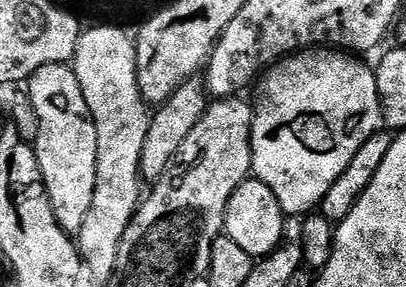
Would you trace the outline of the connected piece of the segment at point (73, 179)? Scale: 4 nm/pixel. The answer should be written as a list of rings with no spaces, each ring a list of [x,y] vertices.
[[[60,64],[38,70],[26,83],[25,93],[37,112],[39,131],[33,145],[51,207],[59,227],[72,236],[78,235],[81,224],[85,224],[89,204],[93,204],[93,188],[97,180],[97,128],[89,112],[89,104],[85,104],[85,92],[81,92],[81,84],[77,84],[74,69],[70,65]]]

